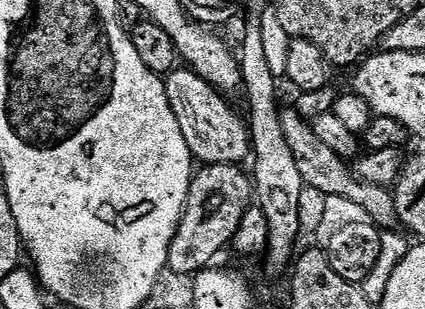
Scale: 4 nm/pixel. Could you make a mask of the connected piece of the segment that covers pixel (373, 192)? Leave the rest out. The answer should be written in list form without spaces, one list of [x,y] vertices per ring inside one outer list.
[[[284,107],[280,111],[282,135],[286,135],[286,143],[290,143],[290,151],[294,151],[294,163],[298,163],[298,172],[302,174],[305,186],[321,198],[338,196],[358,203],[366,211],[373,224],[384,231],[397,228],[396,208],[392,198],[392,189],[374,187],[374,183],[362,183],[358,179],[355,168],[345,158],[338,156],[332,148],[326,147],[312,130],[311,124],[294,107]]]

